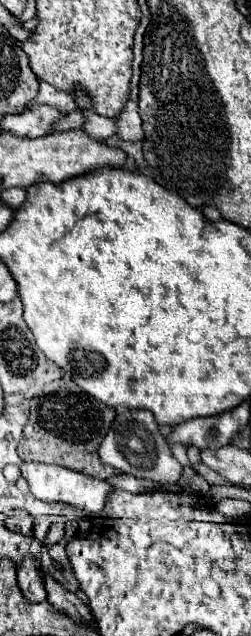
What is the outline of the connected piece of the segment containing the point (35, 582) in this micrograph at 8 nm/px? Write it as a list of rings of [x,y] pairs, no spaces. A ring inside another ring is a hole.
[[[26,559],[22,563],[22,567],[18,569],[18,583],[20,583],[20,591],[24,595],[24,601],[40,603],[46,599],[42,575],[40,575],[40,571],[36,571],[36,563],[32,559]]]

